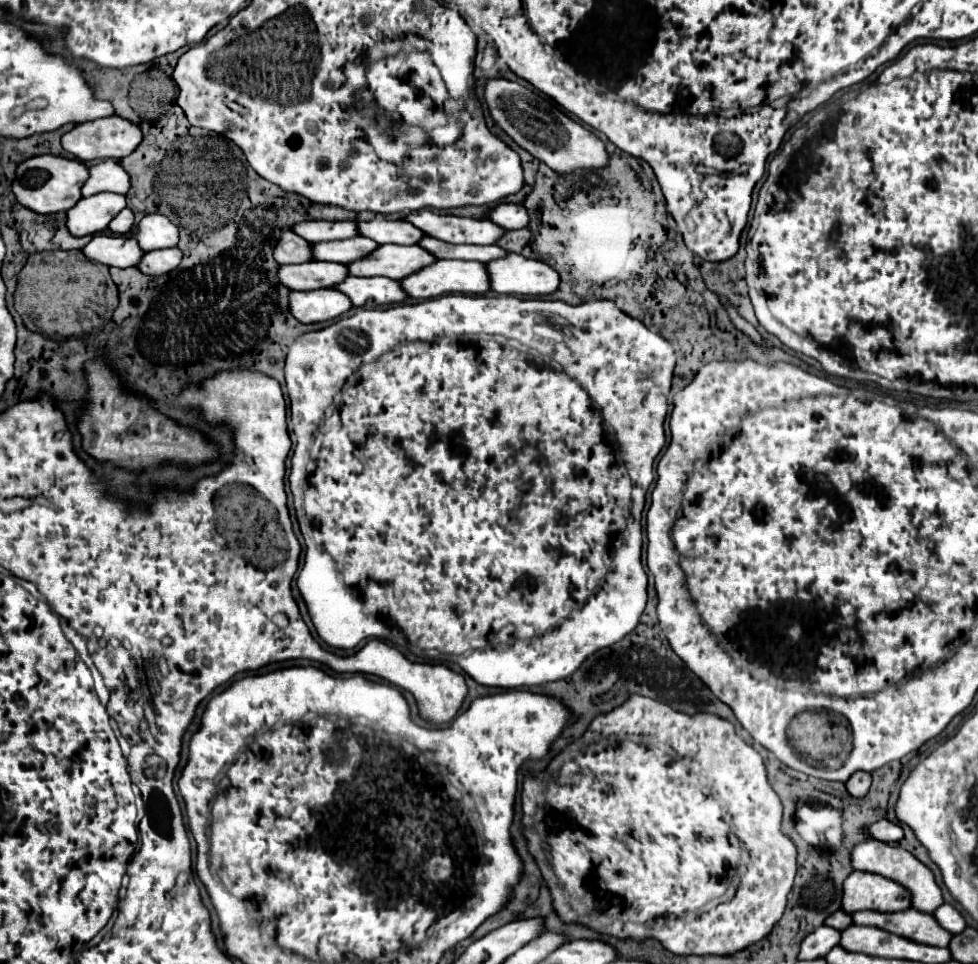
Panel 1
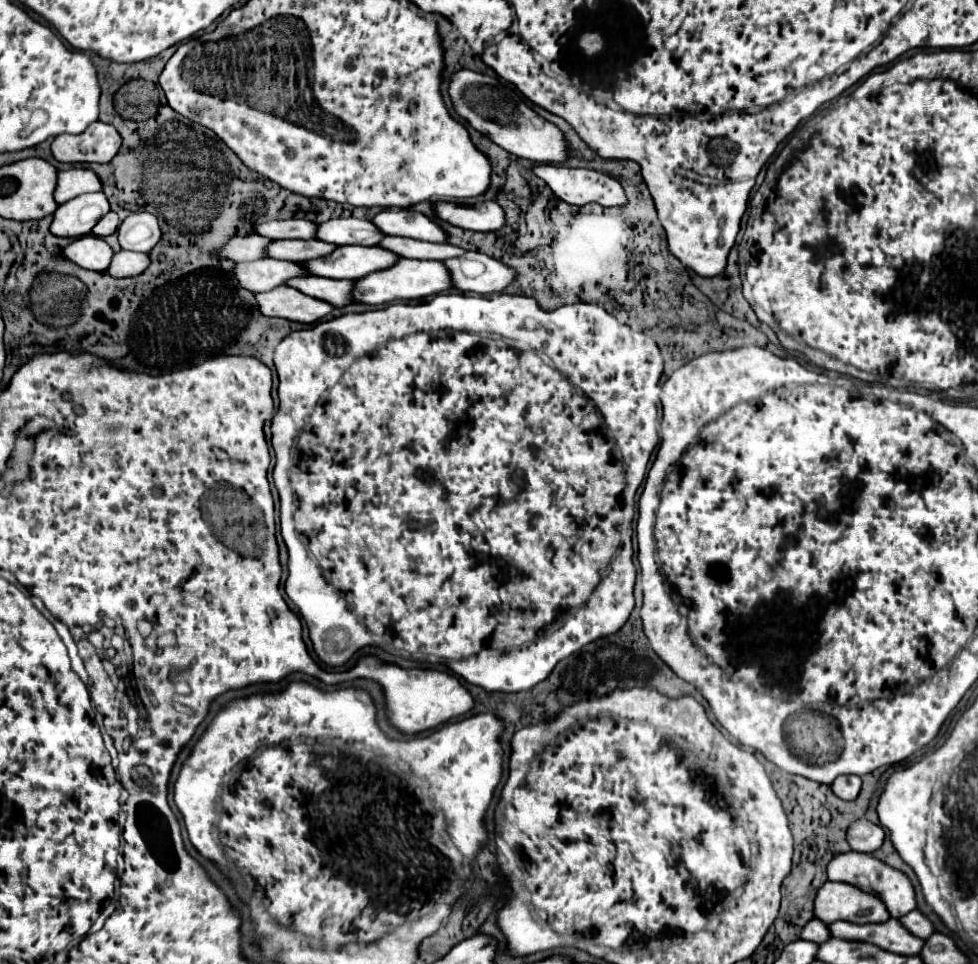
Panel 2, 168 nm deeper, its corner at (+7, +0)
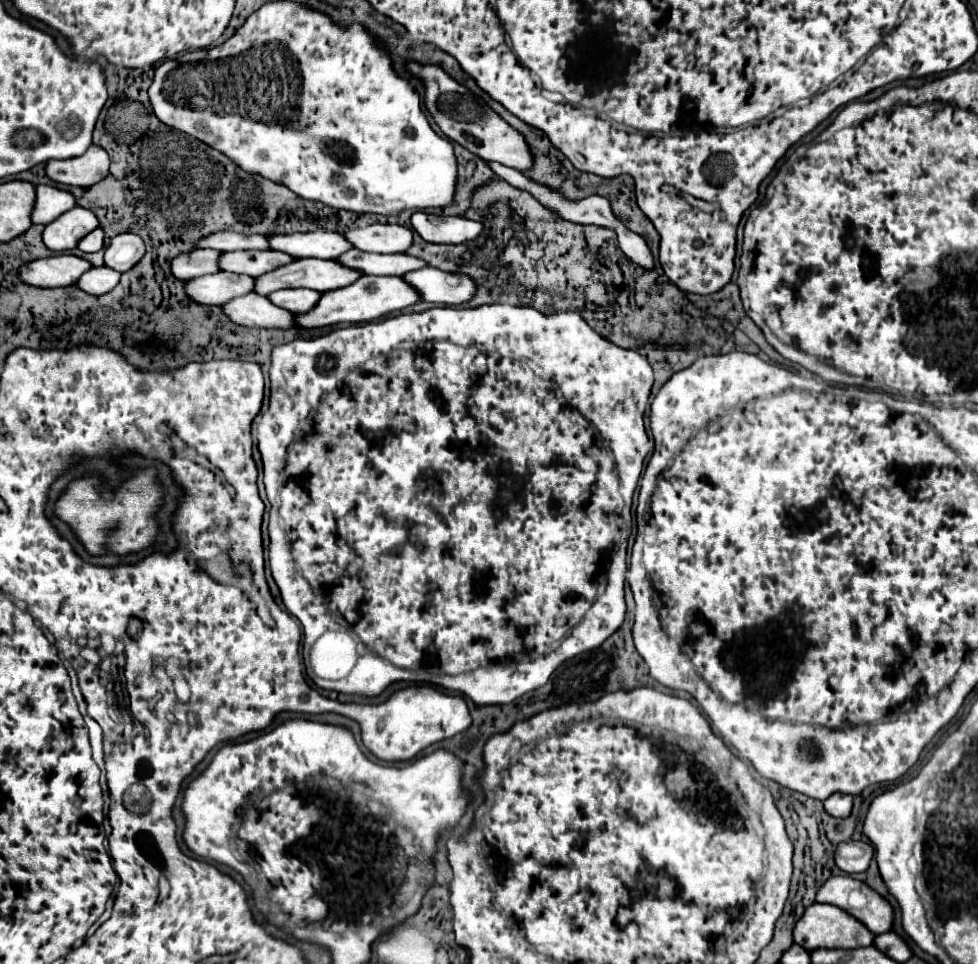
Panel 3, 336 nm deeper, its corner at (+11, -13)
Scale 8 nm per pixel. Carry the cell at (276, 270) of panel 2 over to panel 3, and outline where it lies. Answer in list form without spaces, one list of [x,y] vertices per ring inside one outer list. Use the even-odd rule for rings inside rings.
[[[217,272],[217,274],[185,280],[183,288],[185,288],[185,294],[189,294],[193,302],[199,302],[205,306],[221,306],[235,296],[253,292],[253,284],[255,280],[251,276]]]

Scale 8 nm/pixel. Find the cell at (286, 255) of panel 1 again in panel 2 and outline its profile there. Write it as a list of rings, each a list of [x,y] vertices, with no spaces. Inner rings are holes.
[[[259,235],[233,237],[217,255],[233,259],[233,261],[267,259],[267,245],[271,245],[269,237],[259,237]]]

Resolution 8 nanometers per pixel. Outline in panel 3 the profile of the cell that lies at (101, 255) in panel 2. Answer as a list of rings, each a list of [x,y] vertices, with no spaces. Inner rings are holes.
[[[63,254],[63,256],[31,260],[23,264],[17,274],[23,284],[35,288],[59,288],[59,286],[71,286],[71,282],[75,284],[75,280],[89,268],[91,264],[87,260]]]

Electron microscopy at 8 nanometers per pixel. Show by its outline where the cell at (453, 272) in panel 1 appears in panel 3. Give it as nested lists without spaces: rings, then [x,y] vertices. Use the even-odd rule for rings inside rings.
[[[361,276],[353,284],[341,288],[341,290],[329,290],[327,294],[321,294],[319,302],[307,312],[297,314],[295,324],[301,328],[321,328],[321,326],[333,326],[341,322],[359,324],[359,322],[371,322],[385,314],[403,310],[415,302],[421,300],[417,290],[411,290],[411,286],[403,278],[395,276]]]

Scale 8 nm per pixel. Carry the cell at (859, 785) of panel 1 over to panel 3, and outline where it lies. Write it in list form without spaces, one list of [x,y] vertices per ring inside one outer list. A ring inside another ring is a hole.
[[[833,794],[833,796],[829,796],[825,802],[823,802],[823,806],[825,806],[825,812],[827,814],[831,814],[831,816],[835,816],[835,818],[847,818],[849,814],[851,814],[851,806],[853,806],[853,796],[849,796],[849,794]]]

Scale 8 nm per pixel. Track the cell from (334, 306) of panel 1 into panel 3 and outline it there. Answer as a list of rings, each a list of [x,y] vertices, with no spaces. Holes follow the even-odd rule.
[[[255,292],[233,298],[231,302],[221,306],[223,314],[239,326],[249,328],[291,328],[295,326],[293,314],[279,306],[273,306],[267,296],[259,296]]]

